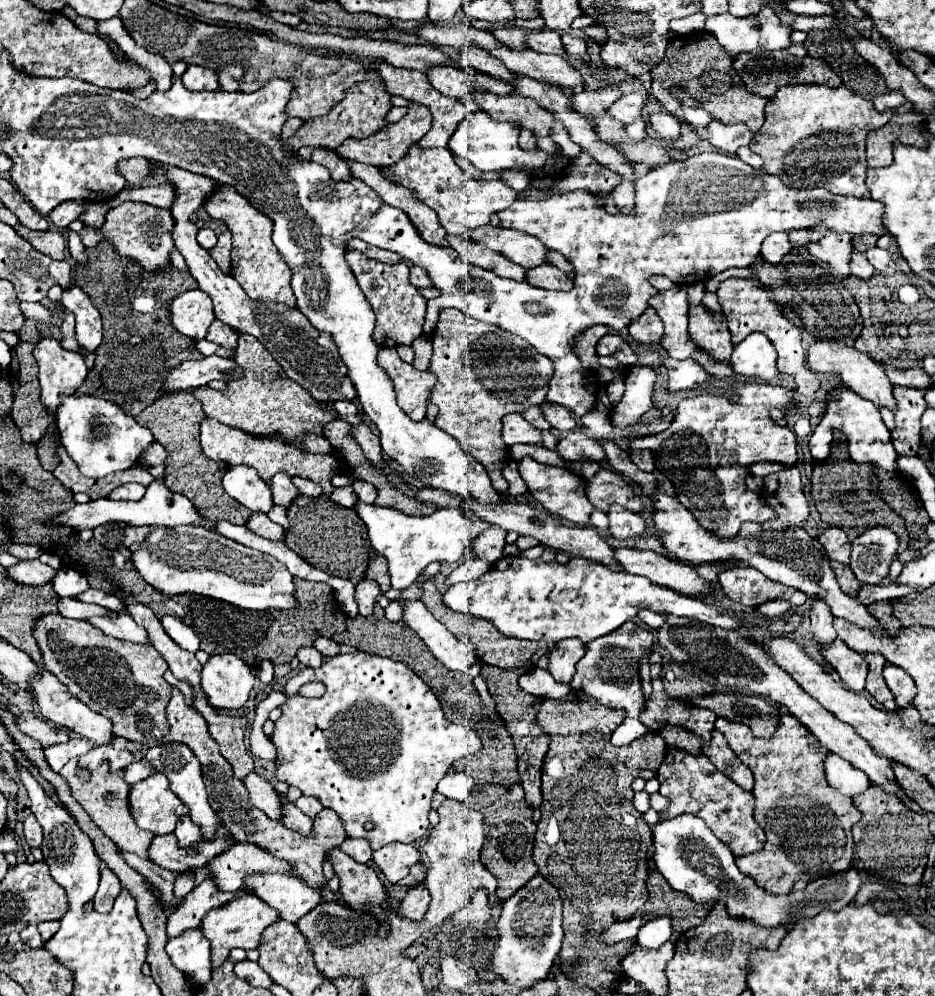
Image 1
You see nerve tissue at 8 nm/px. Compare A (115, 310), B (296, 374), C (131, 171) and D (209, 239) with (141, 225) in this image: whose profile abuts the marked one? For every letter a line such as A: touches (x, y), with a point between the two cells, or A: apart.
A: touches (134, 261)
B: touches (172, 228)
C: apart
D: apart

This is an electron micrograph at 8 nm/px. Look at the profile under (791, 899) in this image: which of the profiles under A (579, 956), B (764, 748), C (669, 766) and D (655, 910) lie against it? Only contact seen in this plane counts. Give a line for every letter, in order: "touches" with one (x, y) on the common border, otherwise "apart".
A: touches (652, 843)
B: touches (756, 882)
C: touches (708, 829)
D: touches (687, 895)

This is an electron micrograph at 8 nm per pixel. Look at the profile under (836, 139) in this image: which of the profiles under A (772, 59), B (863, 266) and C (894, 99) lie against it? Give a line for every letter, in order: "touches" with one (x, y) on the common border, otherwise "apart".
A: touches (804, 83)
B: apart
C: touches (878, 110)

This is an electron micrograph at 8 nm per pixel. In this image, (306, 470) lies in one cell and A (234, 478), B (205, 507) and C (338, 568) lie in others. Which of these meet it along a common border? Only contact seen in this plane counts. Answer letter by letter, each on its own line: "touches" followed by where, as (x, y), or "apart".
A: touches (253, 468)
B: touches (203, 450)
C: touches (336, 502)

